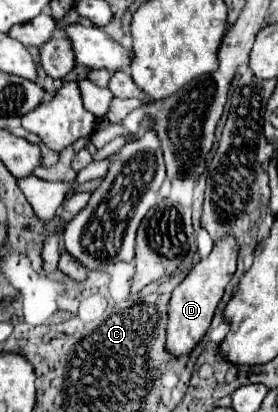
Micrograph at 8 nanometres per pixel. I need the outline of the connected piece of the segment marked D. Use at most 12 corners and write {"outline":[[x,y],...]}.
{"outline":[[224,236],[174,288],[168,352],[206,334],[236,272],[238,242]]}

